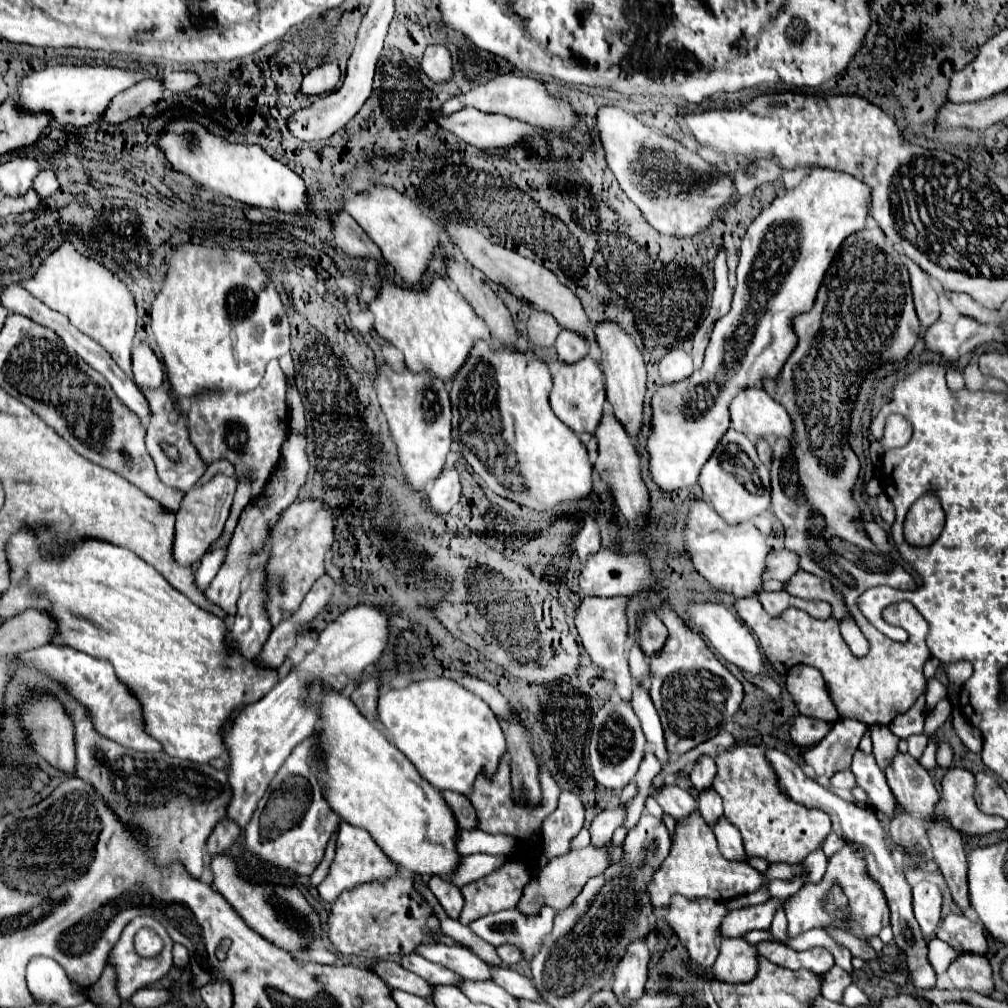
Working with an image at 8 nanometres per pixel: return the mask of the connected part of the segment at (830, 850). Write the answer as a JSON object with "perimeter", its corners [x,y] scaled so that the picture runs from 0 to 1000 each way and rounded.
{"perimeter":[[[822,826],[822,830],[816,834],[816,846],[818,846],[820,852],[824,852],[838,838],[840,838],[840,834],[834,832],[830,826]]]}

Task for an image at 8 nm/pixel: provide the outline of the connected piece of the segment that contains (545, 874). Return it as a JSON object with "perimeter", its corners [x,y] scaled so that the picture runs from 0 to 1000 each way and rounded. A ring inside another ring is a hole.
{"perimeter":[[[588,838],[580,840],[580,842],[570,842],[559,850],[549,850],[545,852],[545,856],[525,872],[525,876],[519,882],[519,888],[513,896],[513,902],[519,908],[533,908],[537,904],[537,900],[545,898],[551,904],[561,902],[568,896],[568,892],[572,890],[572,886],[576,884],[576,878],[580,878],[580,874],[584,870],[590,870],[592,866],[600,864],[608,854],[612,854],[612,850],[616,850],[616,840],[606,840],[600,838],[600,842],[588,842]],[[606,848],[606,854],[602,852]]]}

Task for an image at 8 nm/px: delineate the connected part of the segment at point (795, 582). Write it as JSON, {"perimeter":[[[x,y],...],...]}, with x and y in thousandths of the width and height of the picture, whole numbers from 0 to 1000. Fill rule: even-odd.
{"perimeter":[[[793,564],[779,580],[779,586],[783,590],[789,590],[793,594],[816,594],[820,598],[824,598],[826,602],[826,612],[830,612],[830,616],[834,618],[840,612],[840,604],[836,602],[836,598],[830,594],[826,582],[820,576],[814,576],[813,572],[799,568],[797,564]]]}

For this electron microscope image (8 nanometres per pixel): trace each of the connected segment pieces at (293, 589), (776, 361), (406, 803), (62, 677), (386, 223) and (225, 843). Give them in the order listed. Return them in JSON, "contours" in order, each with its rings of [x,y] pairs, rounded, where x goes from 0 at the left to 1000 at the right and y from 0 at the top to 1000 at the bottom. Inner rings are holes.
{"contours":[[[[307,495],[307,497],[299,497],[299,499],[291,499],[281,511],[279,517],[275,517],[275,521],[271,523],[271,531],[269,531],[269,545],[267,545],[267,564],[271,564],[271,572],[279,574],[279,578],[283,578],[283,590],[271,588],[271,592],[267,594],[267,610],[271,616],[271,622],[281,614],[281,606],[291,608],[303,588],[307,586],[307,582],[311,580],[311,576],[314,576],[314,572],[318,572],[318,568],[322,568],[322,555],[324,555],[324,547],[328,545],[332,531],[330,531],[330,519],[332,519],[332,511],[328,507],[326,501],[322,501],[320,495]]],[[[809,166],[791,186],[773,191],[771,197],[745,221],[735,241],[727,303],[725,309],[709,320],[697,364],[678,378],[654,382],[646,394],[646,430],[642,434],[644,469],[658,489],[670,489],[691,479],[695,463],[705,453],[719,426],[723,426],[723,398],[735,386],[741,386],[741,382],[755,384],[759,374],[773,374],[777,360],[791,340],[785,322],[787,314],[801,311],[807,305],[811,287],[832,243],[842,233],[858,227],[864,203],[862,188],[862,184],[842,172]]],[[[313,680],[307,688],[307,693],[314,695],[318,701],[318,739],[322,739],[322,791],[326,799],[330,799],[340,814],[362,820],[374,838],[378,838],[378,842],[396,860],[412,868],[447,870],[457,854],[457,846],[453,846],[453,830],[457,822],[438,785],[420,773],[414,763],[410,763],[410,757],[384,733],[380,725],[376,725],[354,705],[346,691],[340,691],[332,686],[320,686],[318,680]]],[[[49,638],[45,642],[21,648],[23,654],[37,656],[37,660],[55,676],[59,676],[70,691],[80,695],[86,705],[92,711],[92,717],[96,719],[98,727],[104,727],[104,731],[116,735],[122,741],[136,743],[136,745],[160,745],[160,737],[154,735],[150,729],[144,727],[144,717],[142,717],[142,707],[140,699],[134,693],[134,689],[124,682],[116,670],[114,664],[108,656],[90,652],[86,648],[80,648],[76,644],[70,644],[66,640],[55,640]]],[[[366,184],[360,191],[340,195],[340,209],[344,209],[378,247],[380,255],[394,267],[398,277],[410,285],[418,283],[418,273],[424,267],[424,257],[436,245],[436,225],[422,215],[416,205],[400,191],[384,184]]],[[[229,813],[217,814],[213,818],[213,822],[211,822],[211,826],[205,832],[205,844],[207,844],[207,848],[211,850],[215,846],[221,846],[221,844],[229,842],[229,838],[235,832],[237,824],[239,822],[237,822],[237,818],[233,814],[229,814]]]]}

